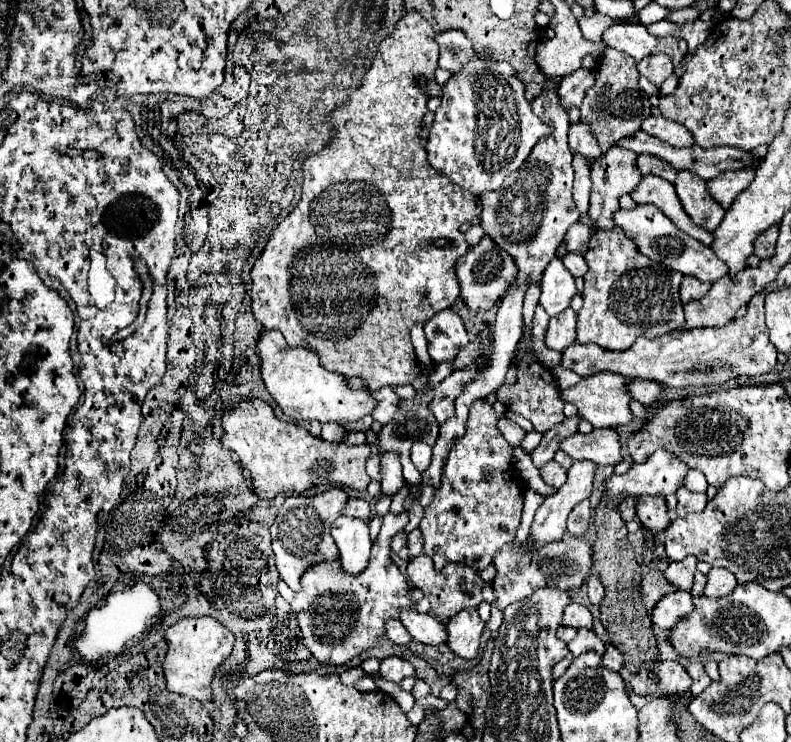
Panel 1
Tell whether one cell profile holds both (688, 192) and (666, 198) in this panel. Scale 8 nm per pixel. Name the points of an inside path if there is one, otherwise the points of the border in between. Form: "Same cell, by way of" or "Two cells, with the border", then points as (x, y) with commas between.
Two cells, with the border (674, 183), (677, 196), (688, 217), (697, 226), (700, 226), (700, 229), (713, 233)

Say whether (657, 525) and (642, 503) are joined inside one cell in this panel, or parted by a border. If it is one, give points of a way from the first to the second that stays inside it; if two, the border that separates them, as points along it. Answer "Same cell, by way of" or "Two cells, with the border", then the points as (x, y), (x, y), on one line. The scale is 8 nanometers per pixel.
Same cell, by way of (654, 517)

